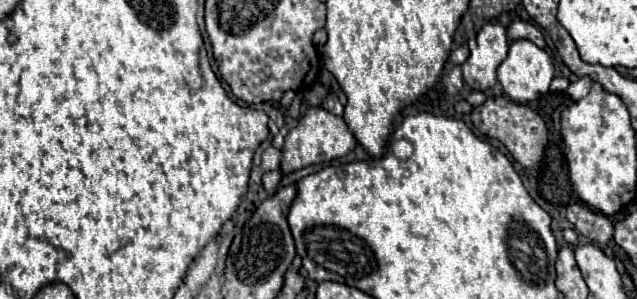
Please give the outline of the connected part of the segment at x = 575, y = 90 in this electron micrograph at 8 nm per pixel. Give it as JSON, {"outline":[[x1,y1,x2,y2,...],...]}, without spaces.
{"outline":[[584,76,584,78,580,78,578,82,572,82,570,86,568,86,568,94,570,94,570,98,572,100,580,100,580,98,584,98,586,94,588,94,588,90,590,90,590,86,592,86,592,80,588,78,588,76]]}

